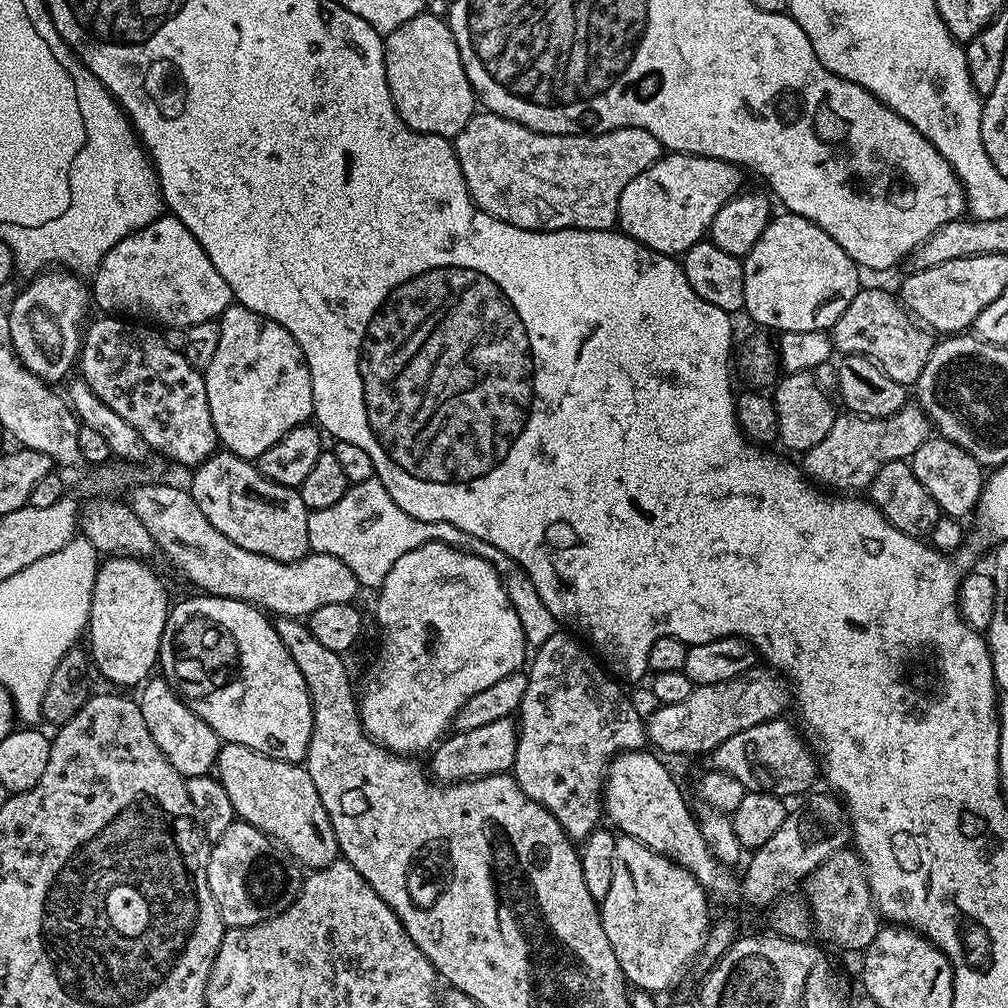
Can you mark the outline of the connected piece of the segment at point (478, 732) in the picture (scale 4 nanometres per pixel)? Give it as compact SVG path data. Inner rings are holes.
M510 716L498 718L498 722L490 722L486 726L478 726L475 730L453 731L451 735L431 749L431 775L444 784L455 784L462 780L476 780L480 776L511 773L517 735L517 721Z

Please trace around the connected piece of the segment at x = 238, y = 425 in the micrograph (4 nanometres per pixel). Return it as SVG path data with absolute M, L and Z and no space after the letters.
M233 302L218 317L218 323L218 350L210 366L203 369L206 402L210 402L210 418L214 422L217 441L227 451L244 460L256 462L287 432L313 419L314 394L310 370L298 342L294 342L292 335L282 326L278 326L278 322Z

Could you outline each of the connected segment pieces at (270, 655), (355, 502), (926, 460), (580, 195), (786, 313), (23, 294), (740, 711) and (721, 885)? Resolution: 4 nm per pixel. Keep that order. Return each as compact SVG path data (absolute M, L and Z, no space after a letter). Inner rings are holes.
M207 594L192 595L196 596L188 596L185 600L178 601L177 604L175 601L168 609L166 626L162 630L160 659L158 661L159 671L164 671L161 672L163 679L172 685L172 689L176 691L177 696L190 706L190 710L194 710L194 714L198 714L198 718L202 718L202 722L209 724L219 734L223 743L250 746L250 750L261 752L270 758L285 760L291 764L307 761L310 734L312 733L312 703L310 702L310 694L308 693L302 670L298 670L298 666L294 666L294 658L290 658L290 650L286 650L286 646L282 646L282 638L278 638L275 623L257 605L247 604L244 600L222 598L221 596L210 596Z
M375 478L349 486L346 494L342 494L342 498L338 498L338 502L334 502L334 506L326 506L317 512L309 511L308 533L312 552L330 554L334 558L346 562L346 566L350 566L350 570L354 570L354 578L357 582L365 589L372 588L372 590L379 589L380 583L386 578L386 574L390 574L390 568L394 566L394 562L398 562L398 558L402 558L402 554L410 554L410 550L418 550L418 546L422 546L426 542L442 542L460 548L464 552L473 552L475 556L481 556L486 562L495 566L496 573L504 581L504 589L508 591L510 602L522 622L524 638L529 645L538 646L542 642L546 642L546 638L550 638L558 630L558 621L554 618L554 614L550 614L550 610L546 610L546 602L542 602L538 590L534 590L534 582L515 560L511 560L505 552L498 550L490 541L474 538L470 534L458 530L458 526L450 526L450 522L422 522L418 518L406 514L406 510L402 510L402 506L398 506L398 502L394 502L394 498L390 498L386 486L382 486L382 482Z
M933 435L910 458L910 463L918 482L926 486L930 498L938 502L941 513L957 518L971 517L976 510L976 503L980 501L980 492L984 488L986 479L985 469L973 456L966 454L960 446L944 439L943 436Z
M487 110L477 111L454 138L456 157L462 166L466 186L477 208L486 210L502 222L535 232L553 232L559 228L611 229L620 214L622 190L638 178L651 164L661 159L658 138L645 128L619 128L613 132L559 136L542 134L510 122Z
M785 211L783 215L773 215L766 230L762 230L762 238L758 238L748 255L743 257L743 311L748 312L754 323L773 328L776 334L790 330L830 330L860 292L861 269L846 254L846 250L842 250L842 246L826 234L826 230L793 212Z
M45 270L31 277L27 284L28 288L22 289L12 304L7 305L10 342L30 374L56 386L59 380L69 379L68 371L71 368L73 371L80 359L82 325L88 304L90 308L90 288L77 273L67 270Z
M767 667L751 668L738 678L730 678L726 682L714 682L693 687L690 698L673 704L661 704L654 714L646 720L646 740L657 753L669 752L672 756L696 756L699 752L710 754L726 738L734 738L734 734L742 734L742 730L750 730L750 726L758 726L767 720L783 717L784 707L790 704L790 688L779 672Z
M652 750L621 752L608 766L602 789L602 812L612 819L611 827L617 833L642 842L650 850L673 860L678 866L690 870L704 887L709 897L728 904L738 896L738 876L735 871L719 864L702 838L702 830L694 812L688 809L672 772Z

